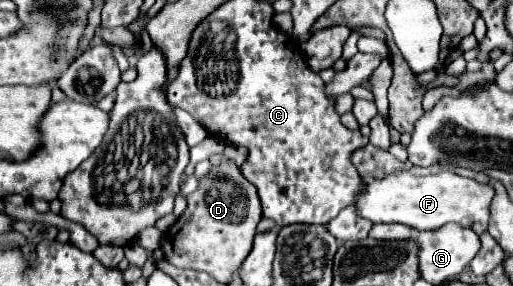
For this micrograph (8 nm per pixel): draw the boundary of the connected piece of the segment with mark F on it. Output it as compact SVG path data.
M434 164L428 168L412 166L406 172L390 174L382 180L362 178L368 188L364 196L356 202L360 216L370 222L380 224L404 224L416 230L438 230L448 222L472 228L476 234L488 230L490 222L490 202L494 198L494 188L490 184L476 182L472 178L458 176L456 172Z

